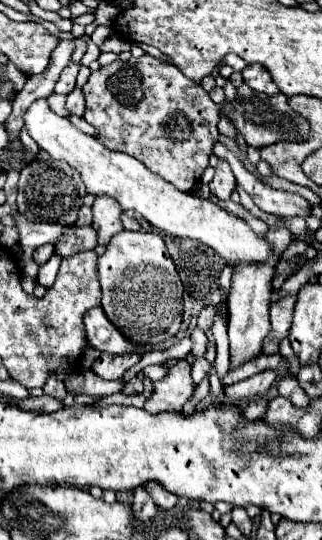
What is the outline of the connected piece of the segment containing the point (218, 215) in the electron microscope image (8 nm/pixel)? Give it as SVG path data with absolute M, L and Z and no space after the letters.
M45 98L35 100L27 112L23 114L23 122L29 130L29 136L53 158L53 160L65 160L75 168L85 186L87 192L93 194L107 194L113 196L125 210L135 210L141 214L151 226L181 238L191 238L197 242L203 242L211 246L217 254L221 254L227 264L239 264L239 262L263 262L267 256L271 256L271 244L267 244L263 238L259 238L247 222L241 218L229 214L227 210L219 208L211 200L201 200L193 194L177 190L173 184L163 180L161 176L155 176L153 172L147 172L139 160L133 156L127 156L123 152L113 152L107 146L103 146L97 138L83 134L77 130L69 118L57 116Z

